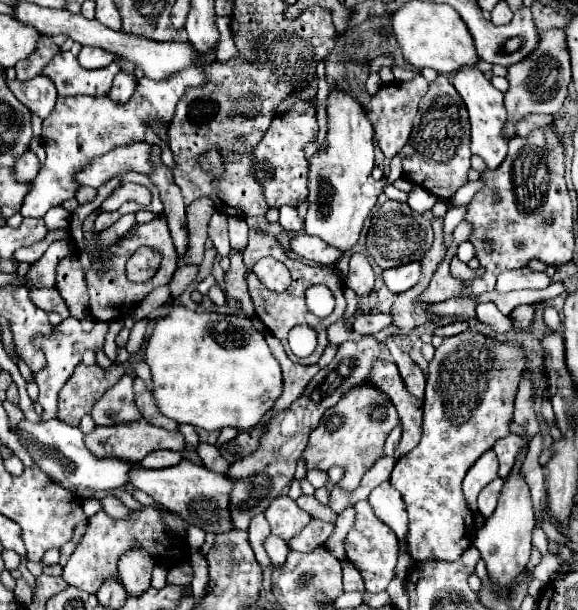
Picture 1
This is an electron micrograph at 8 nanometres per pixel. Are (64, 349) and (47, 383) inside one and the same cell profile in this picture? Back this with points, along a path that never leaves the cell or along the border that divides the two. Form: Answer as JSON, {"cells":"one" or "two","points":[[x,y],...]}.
{"cells":"one","points":[[57,368]]}

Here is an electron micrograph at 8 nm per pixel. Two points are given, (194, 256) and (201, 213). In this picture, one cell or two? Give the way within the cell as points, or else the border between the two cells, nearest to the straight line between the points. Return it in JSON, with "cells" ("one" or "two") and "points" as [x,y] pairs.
{"cells":"one","points":[[198,235]]}

